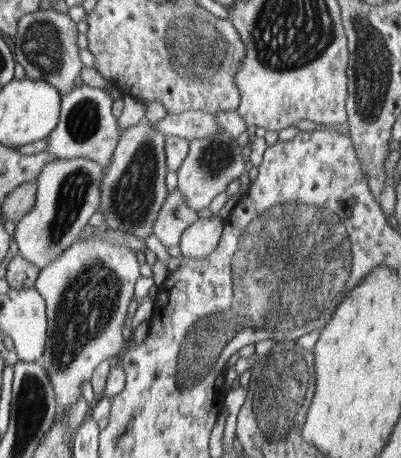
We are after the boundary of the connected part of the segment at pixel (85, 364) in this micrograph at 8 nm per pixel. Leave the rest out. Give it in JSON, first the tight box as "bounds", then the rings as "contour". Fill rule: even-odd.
{"bounds":[35,237,141,414],"contour":[[[94,237],[94,239],[79,239],[72,246],[70,246],[70,248],[66,249],[60,258],[51,261],[48,266],[39,271],[37,281],[35,282],[35,287],[45,301],[47,313],[47,341],[43,358],[38,363],[40,363],[40,365],[44,367],[45,371],[49,373],[48,377],[50,378],[55,391],[58,414],[60,412],[66,413],[74,404],[79,402],[78,399],[82,397],[80,388],[83,381],[90,381],[93,371],[96,369],[96,367],[98,367],[98,364],[102,360],[110,360],[111,358],[114,358],[118,361],[120,356],[124,353],[127,341],[124,338],[122,329],[124,327],[124,322],[127,319],[126,313],[128,313],[128,305],[130,301],[132,301],[132,298],[135,297],[134,289],[136,283],[141,277],[140,267],[136,258],[137,254],[128,247],[120,247],[120,245],[116,245],[116,243],[108,243],[108,241],[104,241],[104,239],[98,239],[98,237]]]}

